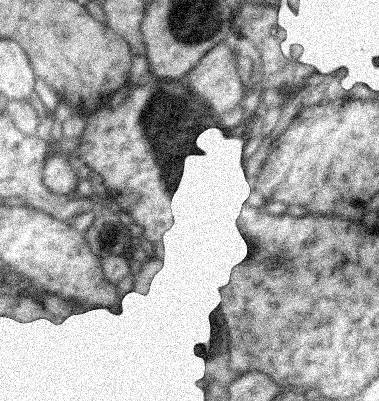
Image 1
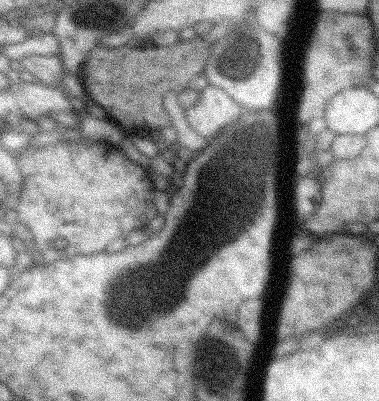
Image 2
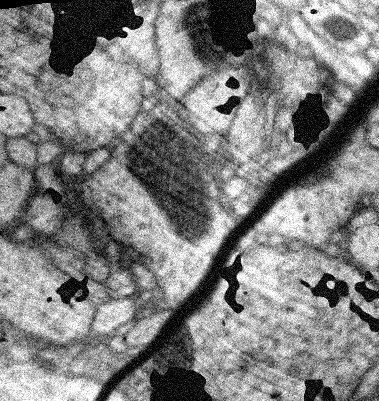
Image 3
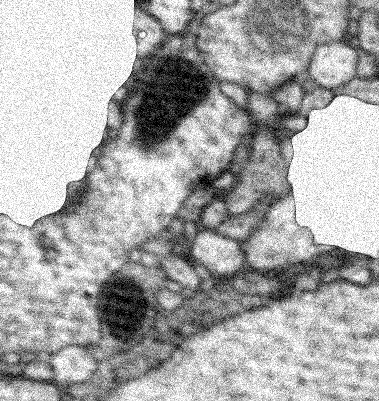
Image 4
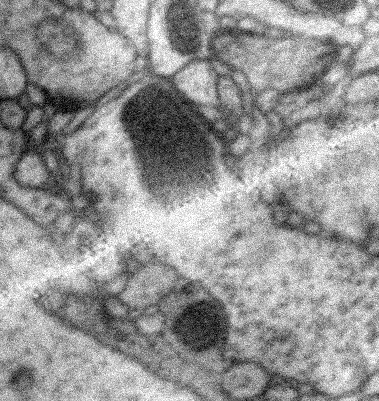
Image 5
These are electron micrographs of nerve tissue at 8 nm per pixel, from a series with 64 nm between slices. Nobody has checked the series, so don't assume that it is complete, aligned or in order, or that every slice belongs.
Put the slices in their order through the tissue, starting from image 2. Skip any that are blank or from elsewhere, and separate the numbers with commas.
2, 1, 5, 3, 4

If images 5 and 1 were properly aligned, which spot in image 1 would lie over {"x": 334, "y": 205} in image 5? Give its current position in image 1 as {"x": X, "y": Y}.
{"x": 326, "y": 188}

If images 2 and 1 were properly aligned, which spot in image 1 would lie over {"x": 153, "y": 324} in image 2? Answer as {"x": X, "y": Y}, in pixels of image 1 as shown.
{"x": 261, "y": 286}

